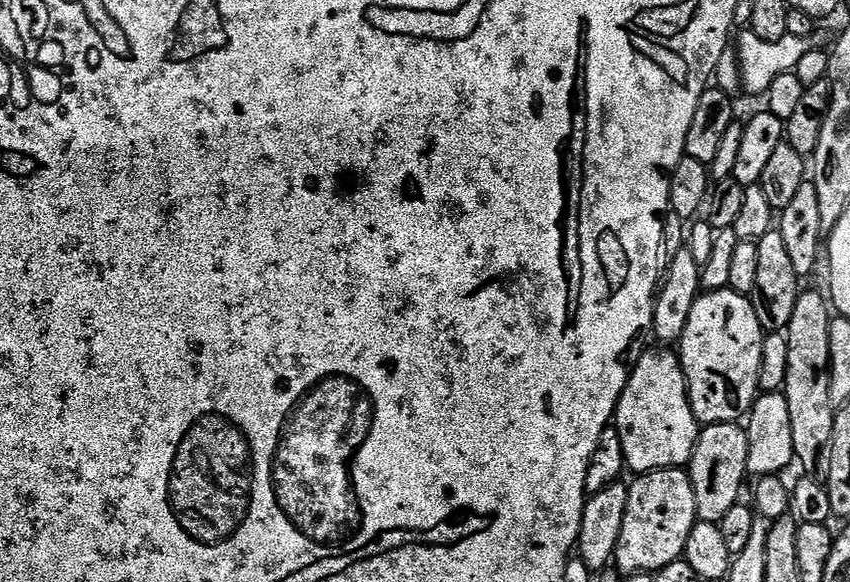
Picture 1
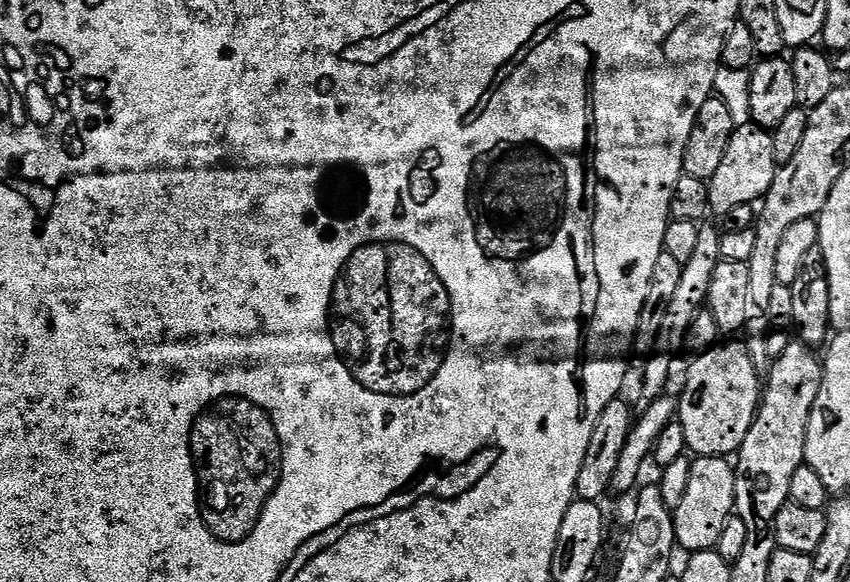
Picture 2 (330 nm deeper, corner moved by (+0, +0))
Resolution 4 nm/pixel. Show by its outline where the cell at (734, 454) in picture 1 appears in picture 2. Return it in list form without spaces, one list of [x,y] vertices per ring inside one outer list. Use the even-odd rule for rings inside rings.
[[[696,456],[692,460],[690,466],[690,482],[686,486],[686,494],[682,498],[682,502],[675,508],[672,513],[672,521],[674,522],[674,534],[676,535],[676,543],[681,549],[685,548],[685,553],[691,554],[694,552],[711,552],[716,547],[718,538],[722,538],[722,530],[726,527],[728,519],[734,515],[736,507],[736,470],[735,467],[723,456]]]

